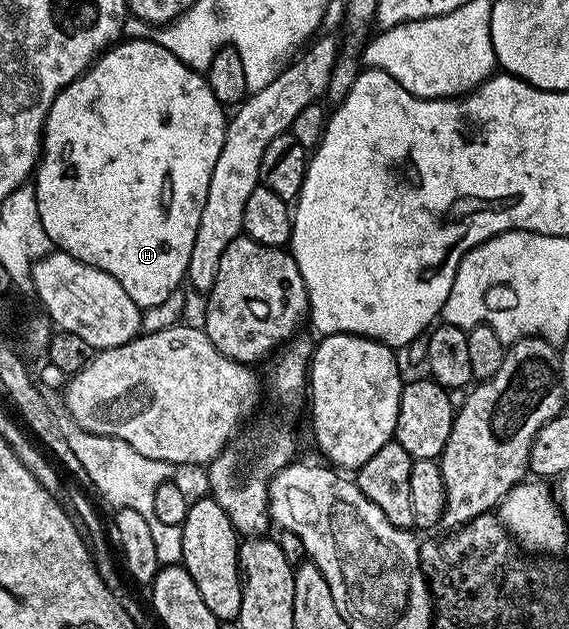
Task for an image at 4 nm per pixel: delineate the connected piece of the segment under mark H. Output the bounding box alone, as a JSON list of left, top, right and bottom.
[33,40,228,311]

